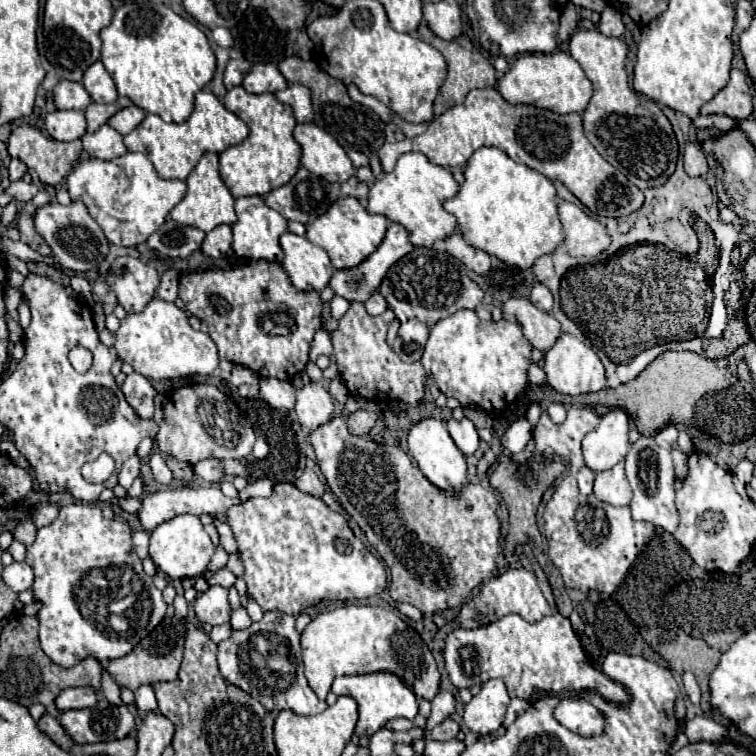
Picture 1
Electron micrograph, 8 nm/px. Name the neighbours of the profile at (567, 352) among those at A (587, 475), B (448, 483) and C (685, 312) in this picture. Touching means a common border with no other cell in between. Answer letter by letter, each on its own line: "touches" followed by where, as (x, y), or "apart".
A: apart
B: apart
C: touches (598, 357)

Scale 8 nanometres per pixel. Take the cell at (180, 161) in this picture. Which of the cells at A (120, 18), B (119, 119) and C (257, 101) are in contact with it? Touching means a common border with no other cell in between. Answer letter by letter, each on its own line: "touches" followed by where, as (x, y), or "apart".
A: touches (186, 118)
B: touches (136, 126)
C: touches (241, 120)

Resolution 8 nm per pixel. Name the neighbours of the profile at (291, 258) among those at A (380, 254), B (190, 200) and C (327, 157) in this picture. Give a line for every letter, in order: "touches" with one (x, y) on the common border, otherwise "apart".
A: touches (330, 276)
B: apart
C: apart

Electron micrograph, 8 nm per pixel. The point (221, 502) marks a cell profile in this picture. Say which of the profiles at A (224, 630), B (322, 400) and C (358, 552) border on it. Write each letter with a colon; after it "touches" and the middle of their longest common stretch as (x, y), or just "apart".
A: apart
B: apart
C: touches (229, 508)

